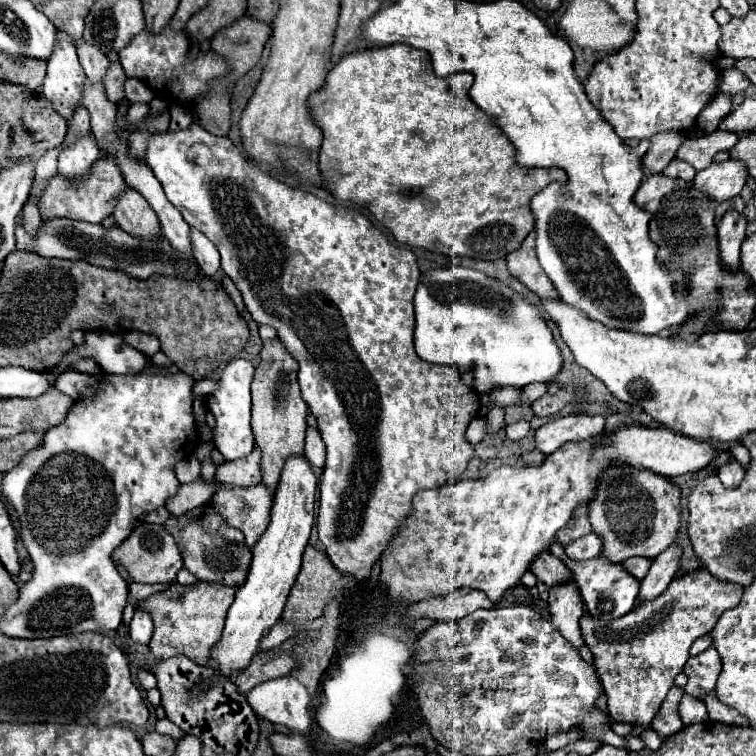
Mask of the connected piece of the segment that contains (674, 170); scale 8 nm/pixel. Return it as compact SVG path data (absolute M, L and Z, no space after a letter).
M672 160L666 168L664 168L664 174L668 178L680 178L680 180L686 180L686 182L692 182L694 176L696 176L696 170L684 162L684 160Z

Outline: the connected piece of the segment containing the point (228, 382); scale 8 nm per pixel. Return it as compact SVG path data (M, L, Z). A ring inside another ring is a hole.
M238 358L232 360L222 376L220 376L220 388L210 394L208 408L216 418L216 428L214 428L214 444L216 450L222 452L224 460L238 460L248 456L254 450L254 436L250 430L250 382L254 376L254 366L250 360Z

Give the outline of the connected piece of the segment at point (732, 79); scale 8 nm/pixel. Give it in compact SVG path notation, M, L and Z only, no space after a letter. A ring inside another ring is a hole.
M728 68L720 74L718 80L718 92L730 92L730 94L742 94L750 86L750 80L736 68Z

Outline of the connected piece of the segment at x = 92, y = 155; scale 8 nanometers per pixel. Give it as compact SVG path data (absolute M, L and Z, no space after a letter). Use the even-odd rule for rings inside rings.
M82 136L80 140L62 148L58 156L58 172L70 182L80 182L80 178L90 172L92 164L100 158L100 150L92 136Z

